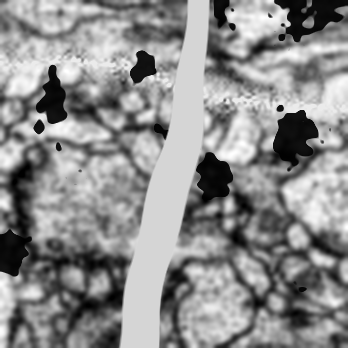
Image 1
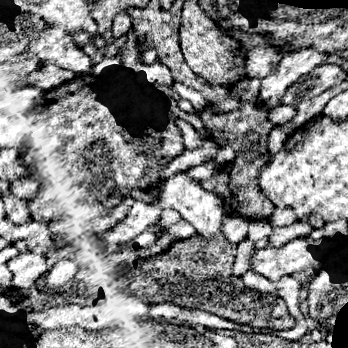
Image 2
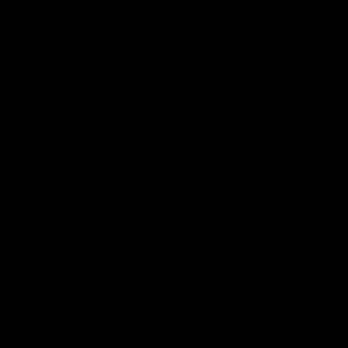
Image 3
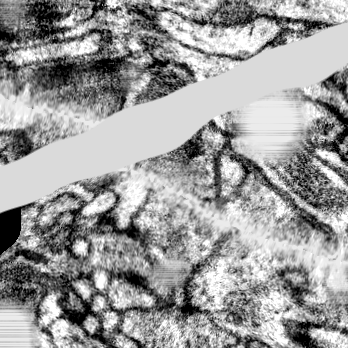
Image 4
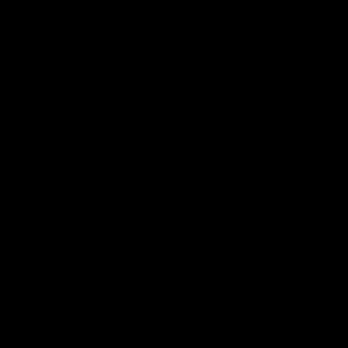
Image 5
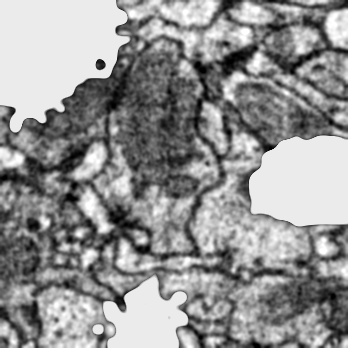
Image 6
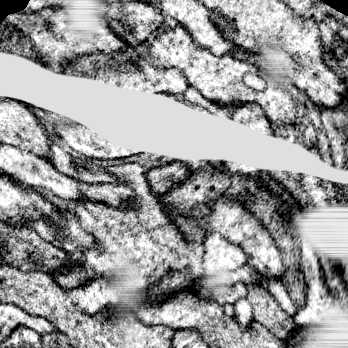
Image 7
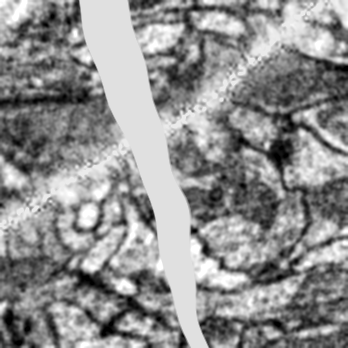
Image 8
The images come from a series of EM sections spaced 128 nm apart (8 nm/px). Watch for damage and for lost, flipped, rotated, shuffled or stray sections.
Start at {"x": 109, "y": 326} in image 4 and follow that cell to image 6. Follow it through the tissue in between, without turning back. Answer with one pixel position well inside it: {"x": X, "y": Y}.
{"x": 89, "y": 257}

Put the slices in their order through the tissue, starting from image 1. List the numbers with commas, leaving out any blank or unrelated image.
1, 2, 8, 6, 4, 7

